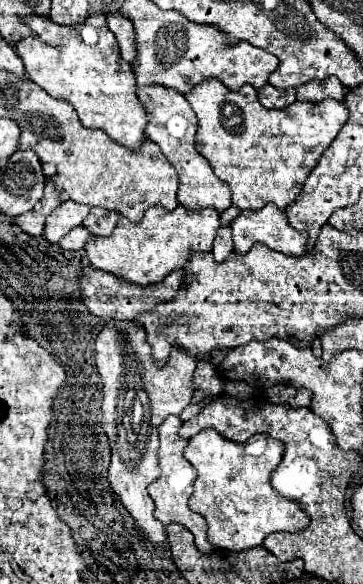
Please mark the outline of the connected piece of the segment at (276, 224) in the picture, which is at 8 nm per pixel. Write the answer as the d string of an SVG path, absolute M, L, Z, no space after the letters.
M267 204L260 210L243 210L238 218L230 224L230 228L232 228L232 236L234 236L234 252L240 256L248 254L254 244L266 244L268 248L278 250L292 258L304 256L304 252L306 252L308 234L294 230L288 222L286 214L280 212L274 204Z

